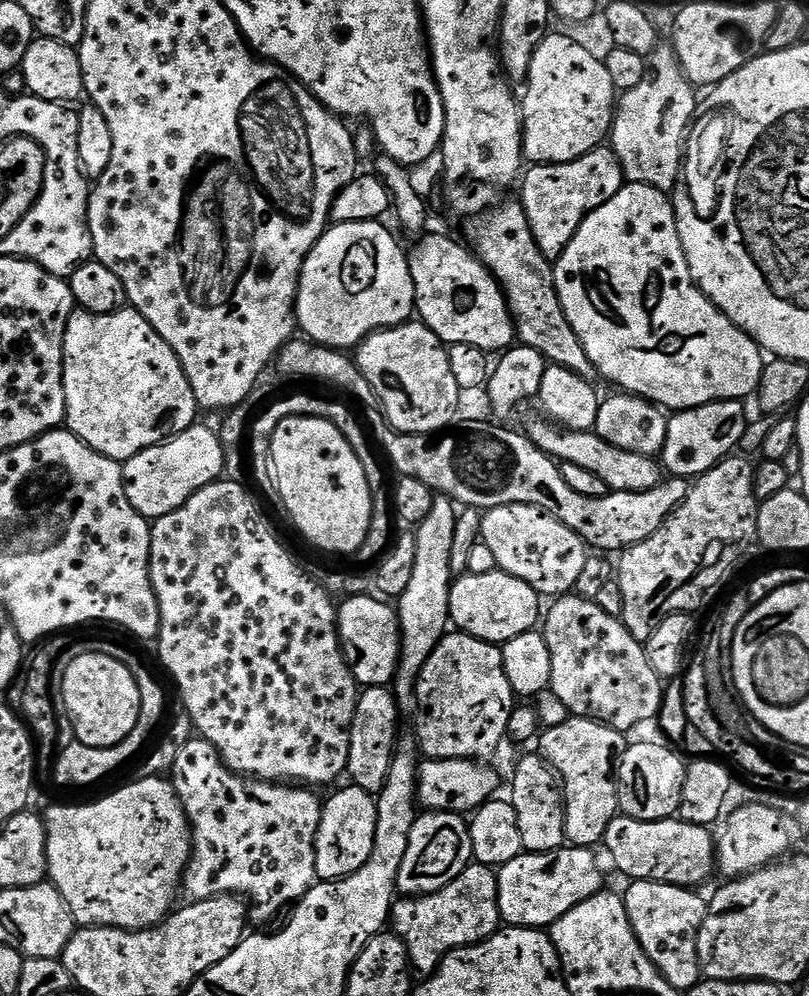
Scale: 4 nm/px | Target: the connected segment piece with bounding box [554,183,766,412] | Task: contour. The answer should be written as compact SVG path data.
M625 183L620 192L614 194L614 198L610 198L610 202L606 202L584 219L582 226L574 234L570 246L566 246L566 250L554 264L556 289L558 298L562 302L562 310L570 322L574 334L578 334L588 355L588 361L599 370L605 381L608 379L610 383L620 387L617 389L650 400L661 409L675 410L676 412L684 412L687 408L706 406L719 400L743 401L745 398L751 397L760 387L760 379L766 363L765 353L760 345L754 343L742 329L734 326L734 322L730 322L730 318L726 318L726 314L722 314L718 310L718 306L714 306L714 302L710 302L710 298L706 298L706 294L702 294L702 290L694 282L678 234L676 208L668 199L670 199L669 193L659 192L656 188L645 184Z

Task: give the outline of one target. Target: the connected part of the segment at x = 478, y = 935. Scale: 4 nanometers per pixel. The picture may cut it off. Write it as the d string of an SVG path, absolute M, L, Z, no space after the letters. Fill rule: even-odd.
M471 863L454 882L429 896L400 898L392 905L390 928L406 946L415 975L427 978L440 967L451 952L481 944L501 931L498 910L497 873L485 864Z

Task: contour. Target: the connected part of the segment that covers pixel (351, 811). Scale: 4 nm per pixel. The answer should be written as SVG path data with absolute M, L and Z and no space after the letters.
M355 786L325 799L316 835L316 874L321 881L343 880L352 876L370 858L376 837L376 800L373 793Z

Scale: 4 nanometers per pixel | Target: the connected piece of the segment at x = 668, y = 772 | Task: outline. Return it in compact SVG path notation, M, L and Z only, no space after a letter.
M636 742L629 743L626 754L618 762L618 783L620 786L620 812L623 815L634 818L635 820L670 820L673 819L680 811L680 803L682 802L682 786L684 785L684 769L686 767L685 761L680 761L680 756L667 743L659 742L660 744L636 744Z

